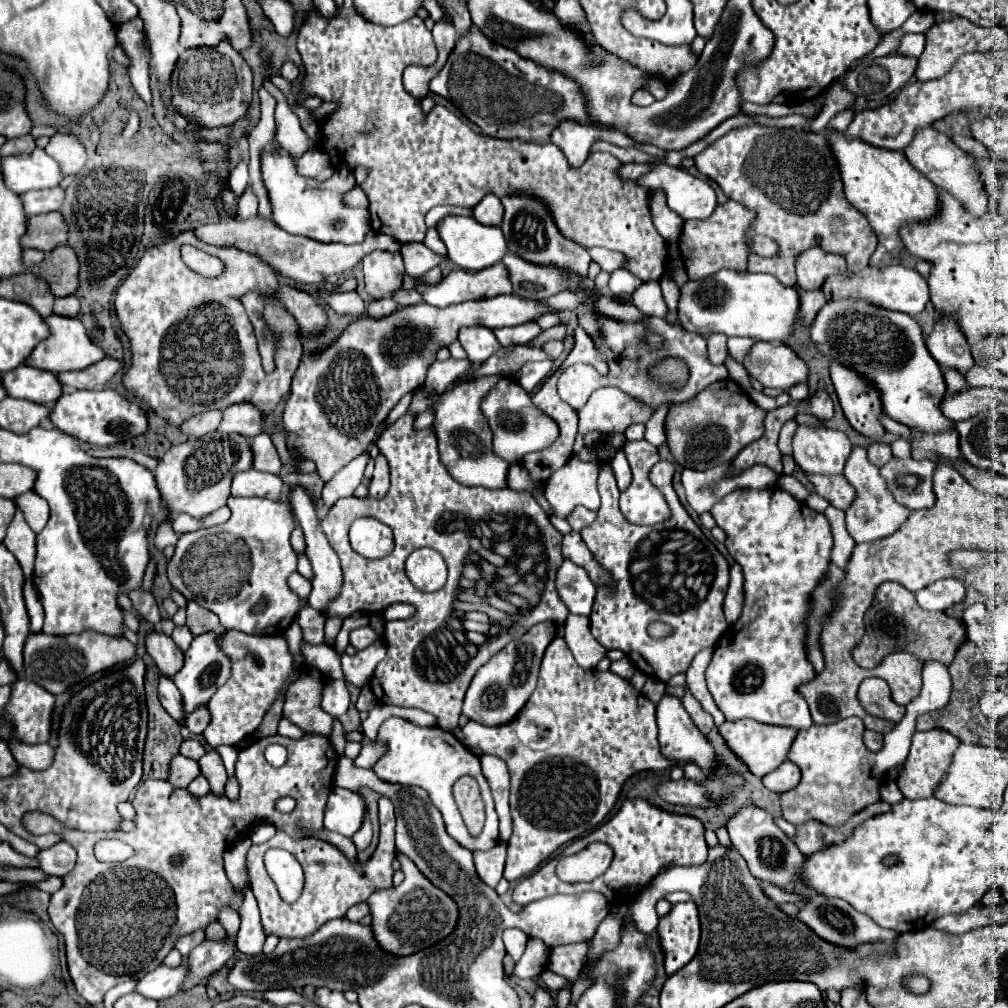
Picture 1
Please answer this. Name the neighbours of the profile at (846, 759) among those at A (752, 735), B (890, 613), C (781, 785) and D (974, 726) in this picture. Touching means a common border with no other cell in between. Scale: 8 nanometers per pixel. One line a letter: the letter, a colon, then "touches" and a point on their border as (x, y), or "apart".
A: touches (791, 744)
B: touches (937, 661)
C: touches (800, 775)
D: touches (925, 713)

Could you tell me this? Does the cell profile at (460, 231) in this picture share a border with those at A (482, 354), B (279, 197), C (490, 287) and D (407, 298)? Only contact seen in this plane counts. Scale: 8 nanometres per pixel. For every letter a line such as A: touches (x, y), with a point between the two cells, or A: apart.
A: apart
B: apart
C: touches (476, 271)
D: apart

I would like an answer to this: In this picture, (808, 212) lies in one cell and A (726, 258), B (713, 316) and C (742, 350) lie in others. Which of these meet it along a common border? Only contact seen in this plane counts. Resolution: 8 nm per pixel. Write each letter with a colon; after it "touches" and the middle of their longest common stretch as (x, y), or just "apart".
A: touches (760, 255)
B: touches (772, 275)
C: apart

